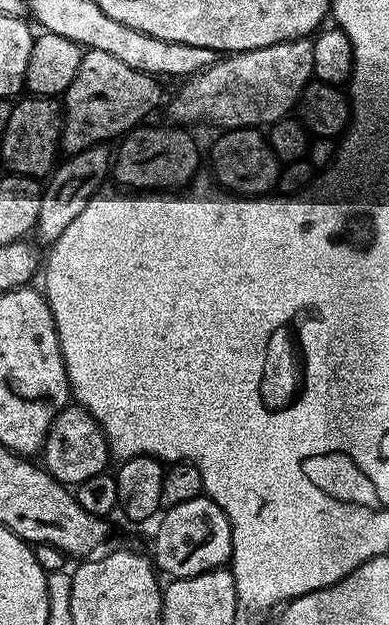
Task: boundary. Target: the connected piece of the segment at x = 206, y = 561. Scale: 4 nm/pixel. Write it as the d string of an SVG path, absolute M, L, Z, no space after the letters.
M203 494L188 502L180 502L180 506L165 509L157 524L152 559L159 573L167 572L167 577L183 580L229 565L232 554L230 519L209 496Z

